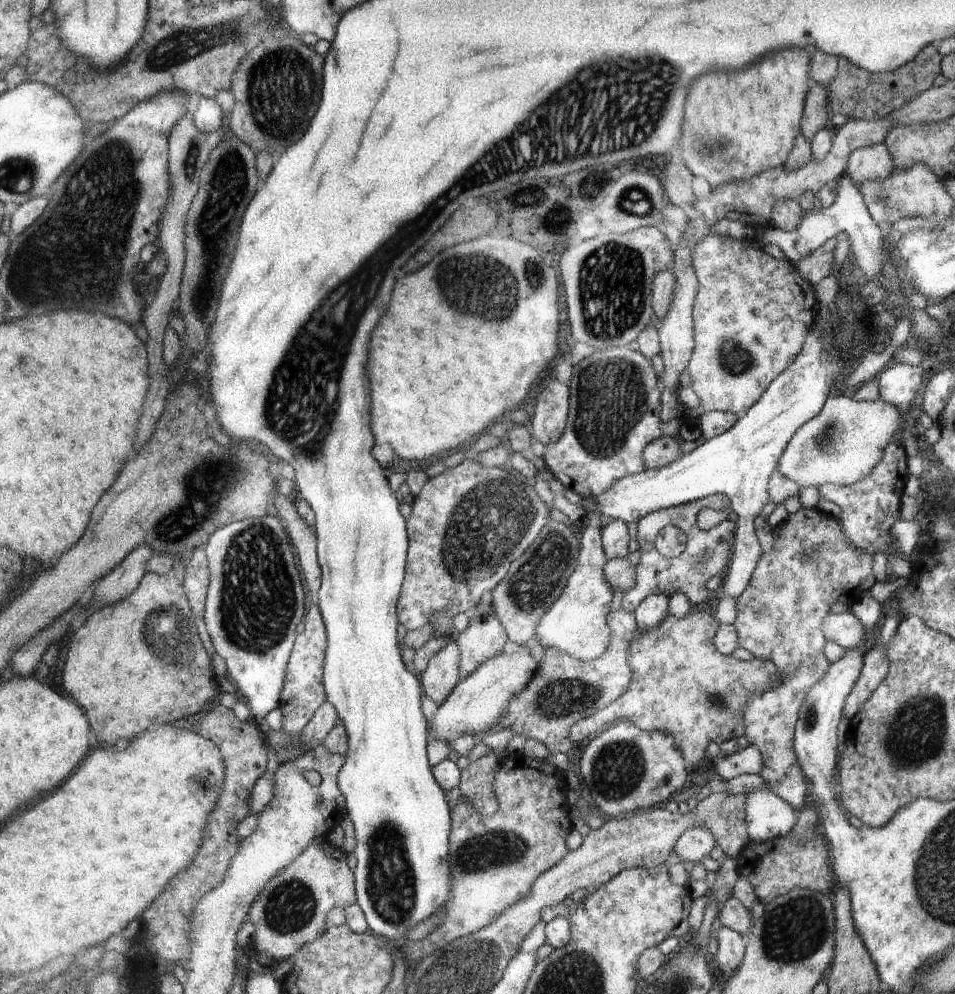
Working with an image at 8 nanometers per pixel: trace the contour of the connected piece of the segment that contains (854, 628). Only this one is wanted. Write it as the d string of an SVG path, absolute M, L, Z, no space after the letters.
M827 612L821 621L821 632L826 641L831 640L847 650L866 642L863 626L849 613Z

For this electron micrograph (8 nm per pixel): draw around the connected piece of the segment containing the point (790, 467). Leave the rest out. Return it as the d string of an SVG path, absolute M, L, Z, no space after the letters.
M837 394L826 398L817 416L802 424L793 436L786 442L783 452L779 455L776 464L779 474L799 487L817 488L822 484L835 484L835 486L849 486L863 480L875 464L879 464L885 446L891 442L893 434L901 426L901 416L895 406L883 402L881 398L871 401L855 401L852 398Z

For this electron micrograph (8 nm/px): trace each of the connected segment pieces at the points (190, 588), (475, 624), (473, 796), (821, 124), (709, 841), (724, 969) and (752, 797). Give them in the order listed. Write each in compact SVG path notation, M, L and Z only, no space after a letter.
M199 549L186 559L184 586L190 600L190 605L193 608L193 612L195 612L197 628L199 628L199 634L201 634L201 638L205 642L205 648L207 648L207 652L211 652L210 656L217 656L218 652L215 652L215 646L211 644L211 636L209 636L205 620L203 620L205 600L207 600L207 590L210 584L210 568L208 556L205 552L204 549Z
M489 596L476 606L470 616L470 625L467 632L456 634L455 637L457 646L461 650L460 675L462 680L469 678L471 674L475 674L475 670L479 670L479 666L485 664L489 658L495 658L497 654L501 654L503 646L510 640L507 630L495 614L495 608L493 608Z
M490 751L471 761L468 767L462 770L460 798L471 800L475 810L485 818L491 818L499 812L499 802L493 786L499 764L505 758L506 756L501 758L497 752Z
M807 79L807 94L803 100L803 112L801 113L800 133L807 142L829 123L828 100L826 99L826 88L815 84L813 80Z
M693 828L685 832L677 841L674 848L674 859L688 864L697 864L703 857L707 857L713 850L715 840L707 828Z
M721 927L717 930L717 950L712 956L715 960L716 970L721 978L731 976L733 970L739 966L742 956L745 954L745 941L739 933L728 928Z
M768 790L745 794L745 826L748 840L767 842L776 835L785 835L797 822L798 812Z

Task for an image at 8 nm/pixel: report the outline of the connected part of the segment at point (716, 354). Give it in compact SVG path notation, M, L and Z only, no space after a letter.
M718 234L703 236L703 240L699 240L699 244L695 246L694 268L698 273L699 281L698 295L696 296L694 304L696 345L693 358L691 358L686 372L693 380L694 385L692 389L698 396L699 405L695 408L685 408L682 419L684 422L697 426L701 414L705 414L705 412L725 411L736 414L738 418L741 418L753 404L758 402L767 386L771 384L771 380L777 378L777 376L785 370L785 367L793 362L793 358L797 356L799 349L803 346L803 340L805 340L809 328L811 328L811 325L815 321L817 302L813 294L812 285L810 285L807 280L803 280L789 262L785 259L775 260L773 256L769 256L769 254L765 253L761 248L753 246L751 242L743 242L743 240L735 240L734 238L727 238L727 236L719 236Z

